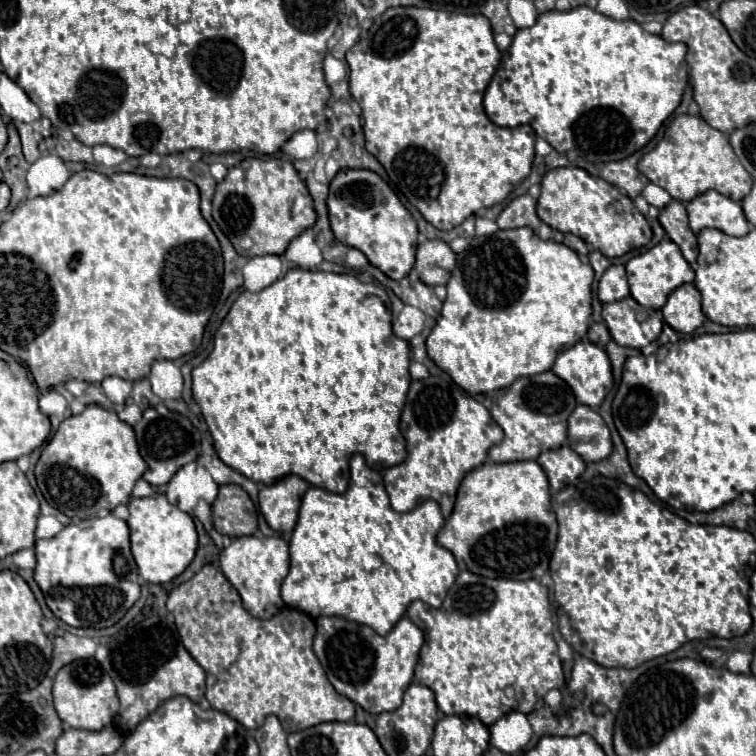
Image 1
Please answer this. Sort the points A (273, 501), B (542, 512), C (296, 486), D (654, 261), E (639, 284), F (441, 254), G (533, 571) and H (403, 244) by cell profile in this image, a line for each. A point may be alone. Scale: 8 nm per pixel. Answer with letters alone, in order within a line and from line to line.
A C
B G
D E
F
H

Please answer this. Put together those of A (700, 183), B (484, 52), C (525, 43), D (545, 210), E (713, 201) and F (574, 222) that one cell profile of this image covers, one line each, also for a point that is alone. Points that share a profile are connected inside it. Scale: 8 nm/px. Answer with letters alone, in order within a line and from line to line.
A
B
C
D F
E

